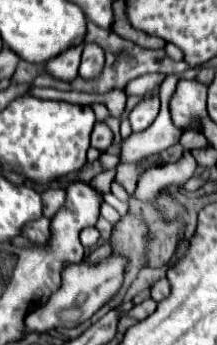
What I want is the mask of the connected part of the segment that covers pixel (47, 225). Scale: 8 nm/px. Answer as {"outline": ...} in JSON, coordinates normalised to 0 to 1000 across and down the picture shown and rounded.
{"outline":[[[189,629],[180,641],[152,641],[143,652],[124,652],[124,664],[106,664],[106,681],[180,710],[226,704],[235,699],[235,635]]]}

